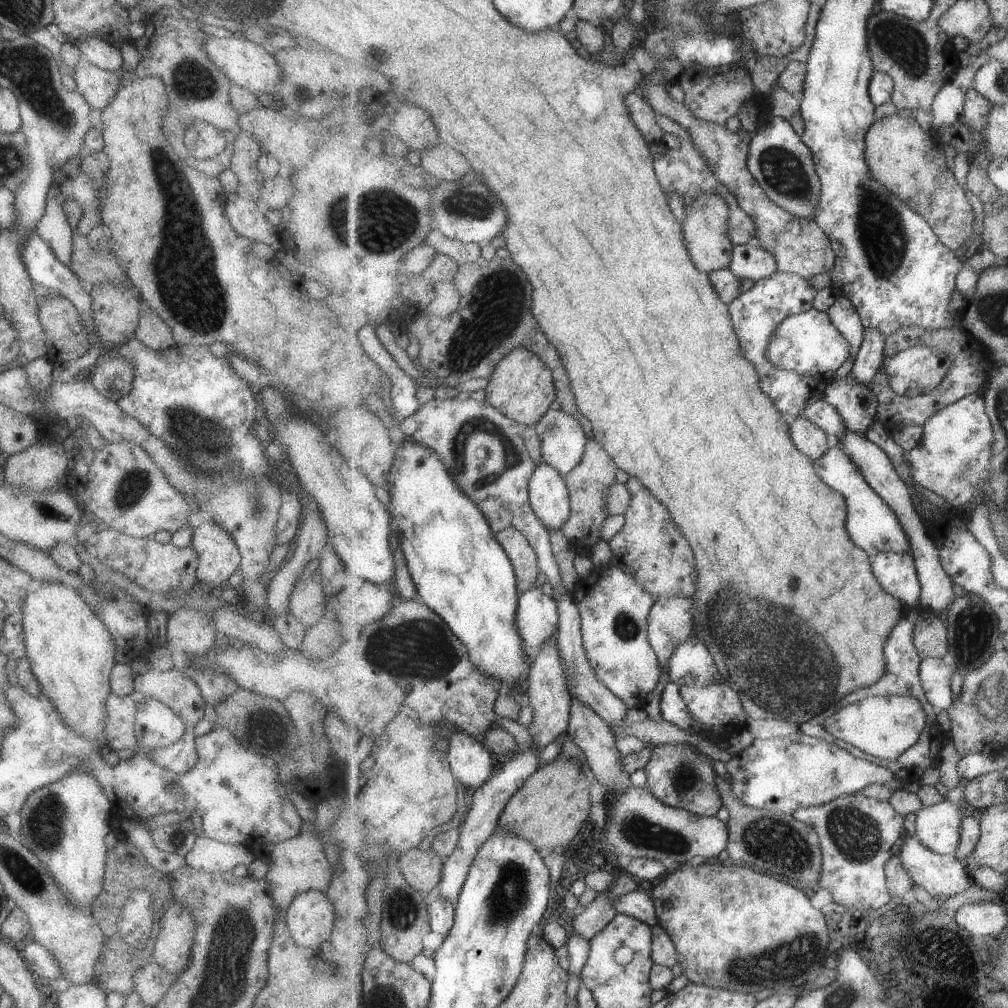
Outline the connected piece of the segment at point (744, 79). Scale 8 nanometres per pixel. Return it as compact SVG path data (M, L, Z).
M692 62L689 68L684 69L676 80L685 94L683 104L687 108L691 108L701 120L707 122L715 122L726 126L727 122L739 114L739 110L743 108L743 104L749 104L751 100L758 104L758 112L756 115L757 128L761 128L768 124L769 118L772 116L772 105L770 98L773 94L773 85L767 93L755 93L755 84L753 84L753 76L749 72L749 68L741 70L737 65L723 65L722 67L701 66Z

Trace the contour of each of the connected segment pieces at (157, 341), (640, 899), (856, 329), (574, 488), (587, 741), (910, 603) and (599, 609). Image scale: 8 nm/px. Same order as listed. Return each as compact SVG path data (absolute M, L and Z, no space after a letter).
M139 298L139 324L134 332L134 338L145 346L156 350L167 350L175 342L169 327Z
M635 891L625 894L623 898L615 898L615 908L618 913L642 920L652 927L660 924L655 899L651 893Z
M836 296L834 303L827 309L833 324L851 342L851 358L835 372L834 380L839 380L851 373L858 352L865 338L866 326L855 304L847 296Z
M594 437L588 440L581 462L565 476L566 483L570 488L572 511L571 518L567 520L567 524L561 531L572 544L576 553L590 555L591 548L601 540L601 528L609 516L607 494L609 488L615 484L616 469L615 460Z
M572 698L572 713L568 733L572 740L585 752L589 768L594 773L596 780L604 787L605 792L623 792L631 784L631 776L623 768L625 755L617 748L617 734L602 716L599 716L593 708L581 702L579 698Z
M879 553L873 562L873 568L875 568L875 574L879 576L879 582L883 584L883 588L887 588L887 592L891 593L891 596L902 601L906 608L915 608L917 604L920 604L923 589L913 553Z
M609 566L607 570L599 568L595 570L587 580L575 583L577 592L573 594L575 598L581 598L577 602L582 616L582 633L584 644L586 645L587 658L589 658L591 666L595 668L599 680L615 692L617 696L629 708L645 708L647 700L650 698L651 692L659 684L659 676L661 676L661 668L658 653L655 652L650 643L648 635L648 619L651 609L654 607L655 599L631 576L626 569L620 566Z

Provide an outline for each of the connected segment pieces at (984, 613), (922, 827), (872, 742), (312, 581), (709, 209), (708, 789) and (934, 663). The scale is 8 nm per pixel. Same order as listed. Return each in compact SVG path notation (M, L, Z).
M966 591L963 596L955 598L953 606L943 616L950 640L949 654L953 656L954 668L959 670L959 674L963 674L963 678L965 678L971 670L981 668L999 649L1001 641L999 616L997 616L994 606L969 591Z
M951 800L923 807L916 814L916 838L927 848L942 855L954 855L962 843L962 824L966 816L972 816L975 806L969 802L959 808Z
M874 694L861 703L841 706L823 724L837 740L845 741L880 759L893 761L917 744L928 723L926 709L921 699L909 695Z
M303 573L293 585L287 602L287 613L308 629L327 615L324 599L323 586L318 575Z
M707 192L706 195L699 196L693 204L686 206L686 210L687 218L683 220L682 230L695 264L699 264L699 268L709 273L729 267L734 258L734 244L729 236L731 209L727 200L721 194Z
M657 744L645 768L647 787L663 804L685 809L697 816L715 816L725 805L718 788L718 775L713 770L712 759L693 746L682 744Z
M927 657L922 659L920 677L929 702L937 711L950 710L954 703L951 692L951 676L954 668L947 666L940 658Z

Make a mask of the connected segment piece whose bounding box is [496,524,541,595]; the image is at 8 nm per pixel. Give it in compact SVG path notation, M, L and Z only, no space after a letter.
M513 524L498 532L496 536L514 564L519 594L522 595L537 588L535 584L541 572L539 556L534 546L527 540L527 536L519 532L519 528L515 528Z

